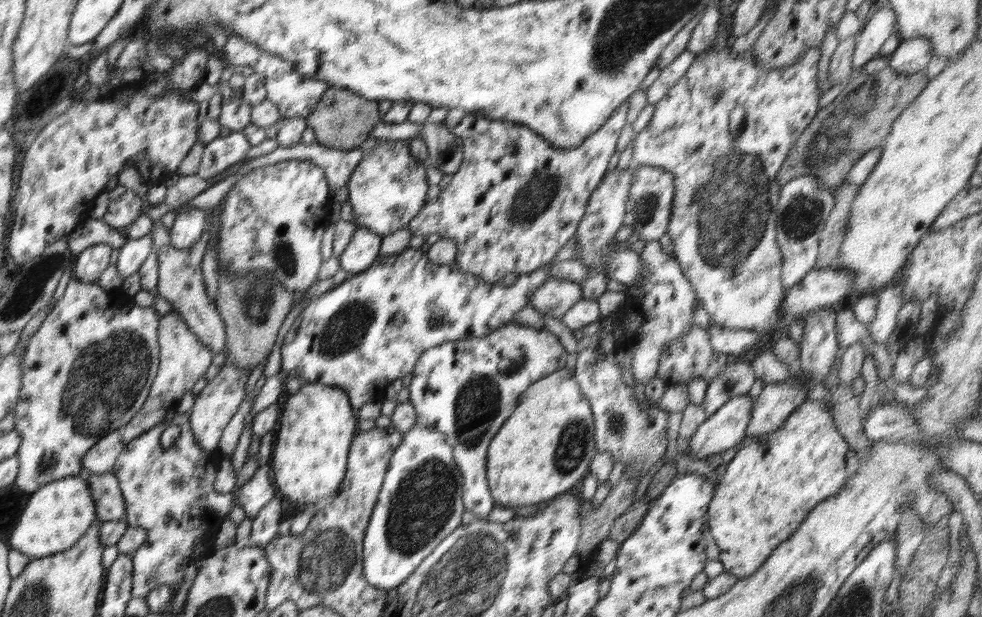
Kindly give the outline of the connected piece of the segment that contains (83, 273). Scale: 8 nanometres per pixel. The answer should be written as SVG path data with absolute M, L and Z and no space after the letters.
M105 243L86 248L77 255L73 274L83 283L94 282L111 265L115 256L114 249Z

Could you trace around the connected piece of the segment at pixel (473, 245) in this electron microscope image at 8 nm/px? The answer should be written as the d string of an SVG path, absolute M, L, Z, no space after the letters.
M628 100L618 106L606 123L589 135L582 145L555 148L524 125L488 120L451 109L442 124L461 141L463 162L452 181L440 191L438 199L425 203L407 228L413 236L428 238L431 234L438 234L442 239L454 239L457 248L455 261L460 270L487 283L498 284L507 274L523 275L543 268L564 244L575 238L588 199L606 176L620 132L627 125L627 115Z

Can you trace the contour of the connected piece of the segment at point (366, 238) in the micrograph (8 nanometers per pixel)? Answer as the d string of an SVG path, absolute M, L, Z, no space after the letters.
M357 228L350 243L338 258L340 268L349 275L367 269L379 255L382 240L382 236L370 230Z

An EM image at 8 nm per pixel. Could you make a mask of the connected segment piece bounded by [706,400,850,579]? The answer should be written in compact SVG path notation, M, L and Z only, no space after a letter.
M804 401L773 433L770 433L765 439L752 440L749 438L743 439L738 444L739 449L735 457L727 464L726 473L720 478L719 485L715 488L712 500L709 502L708 524L709 532L716 542L716 546L720 549L719 561L723 564L724 570L727 574L736 576L738 579L746 578L750 574L754 574L757 568L762 566L762 563L768 558L769 554L780 542L788 540L790 534L800 526L800 522L806 518L816 504L825 498L836 494L841 486L844 486L846 479L849 477L846 472L846 452L848 452L849 444L842 438L839 430L835 427L833 415L829 408L823 402Z

